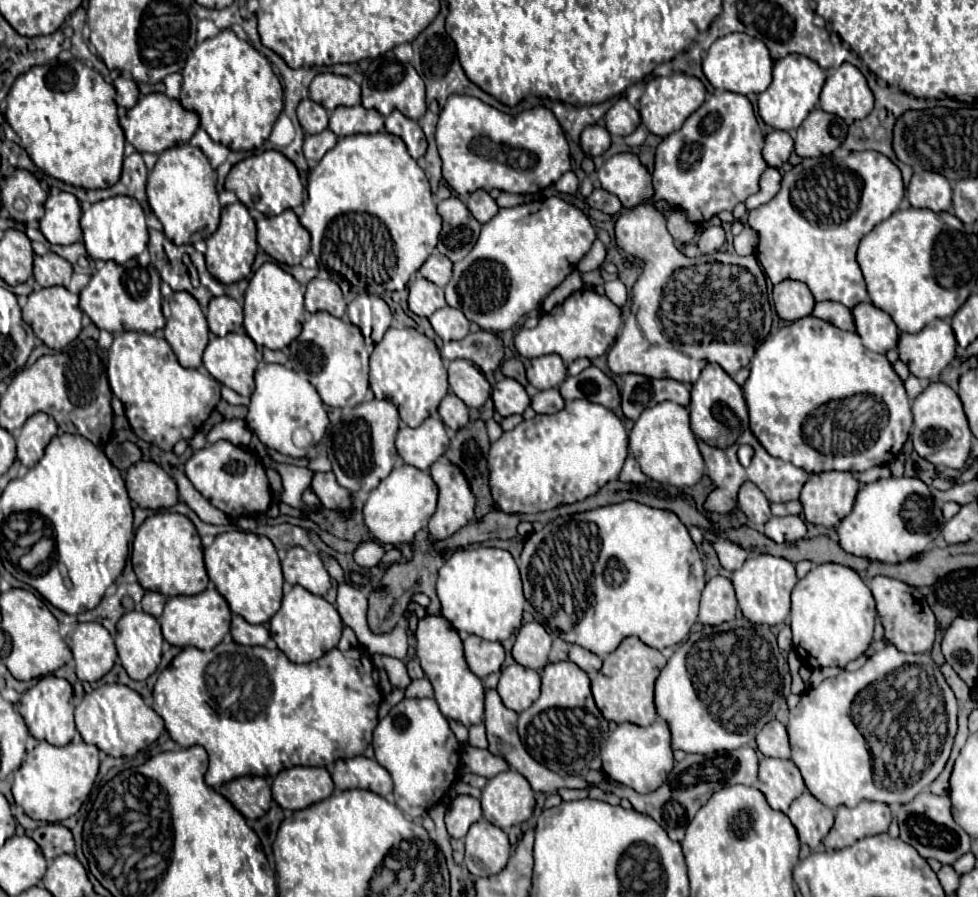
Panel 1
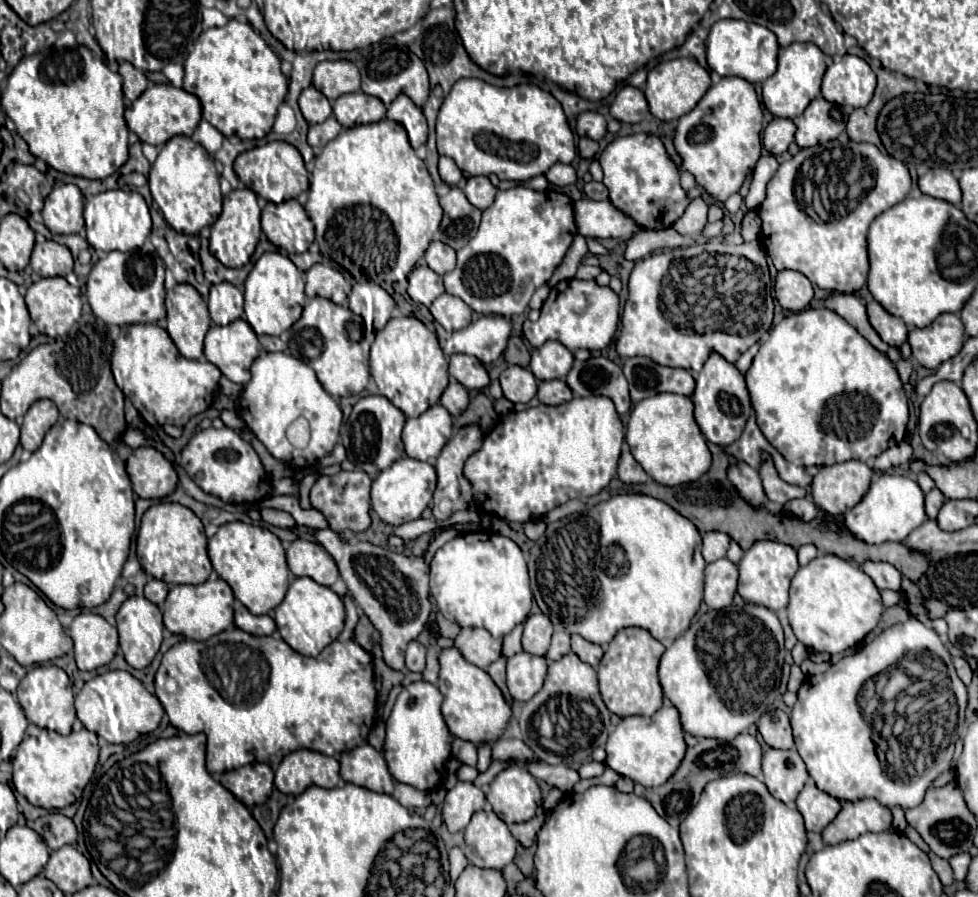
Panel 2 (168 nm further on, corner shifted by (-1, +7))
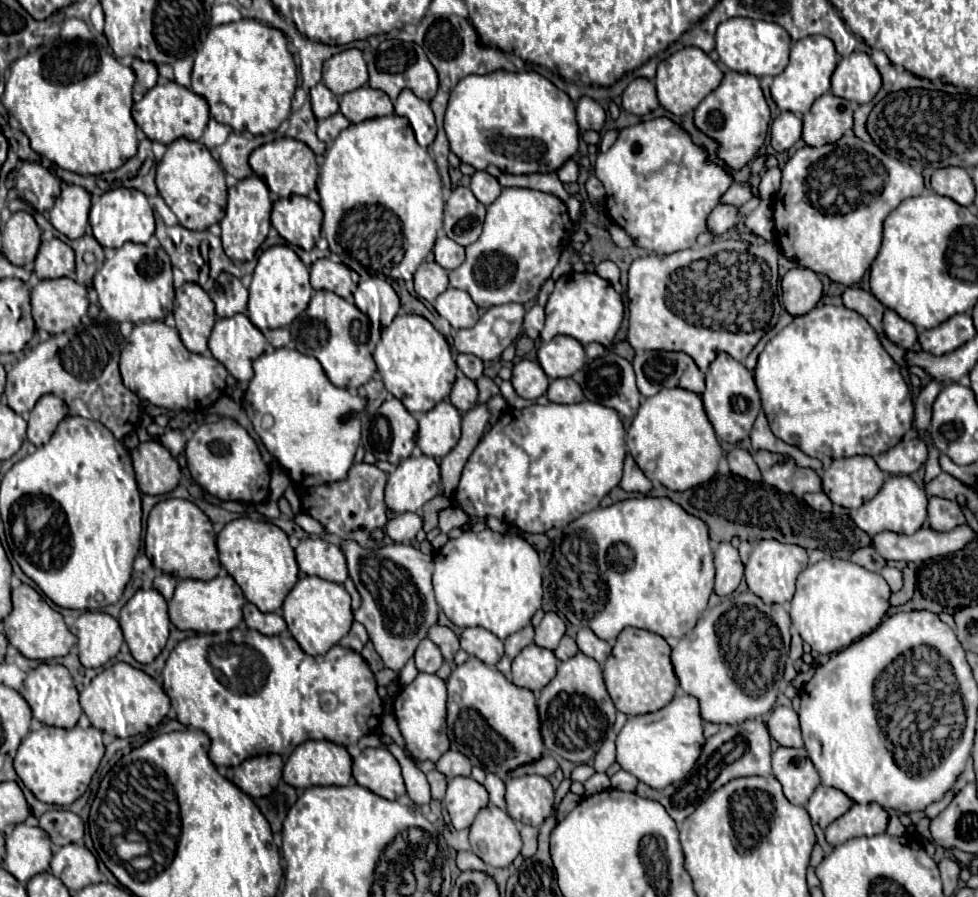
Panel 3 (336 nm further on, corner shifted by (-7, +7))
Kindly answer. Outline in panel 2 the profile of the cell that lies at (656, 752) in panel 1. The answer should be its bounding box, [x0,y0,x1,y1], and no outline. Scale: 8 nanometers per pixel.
[606,702,686,788]

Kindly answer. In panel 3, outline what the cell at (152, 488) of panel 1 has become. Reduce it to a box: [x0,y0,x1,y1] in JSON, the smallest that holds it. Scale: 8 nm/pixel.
[132,440,182,496]

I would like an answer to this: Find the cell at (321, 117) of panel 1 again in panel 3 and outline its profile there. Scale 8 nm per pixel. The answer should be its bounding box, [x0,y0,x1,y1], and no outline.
[310,82,338,120]

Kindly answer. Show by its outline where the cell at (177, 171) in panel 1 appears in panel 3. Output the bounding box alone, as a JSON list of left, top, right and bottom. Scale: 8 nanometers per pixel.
[156,138,226,230]

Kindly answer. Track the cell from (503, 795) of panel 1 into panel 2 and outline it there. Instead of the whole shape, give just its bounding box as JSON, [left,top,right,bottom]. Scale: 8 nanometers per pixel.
[486,764,540,824]

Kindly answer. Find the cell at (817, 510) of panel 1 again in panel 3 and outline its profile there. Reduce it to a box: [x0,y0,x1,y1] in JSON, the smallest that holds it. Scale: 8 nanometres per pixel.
[822,456,884,508]

